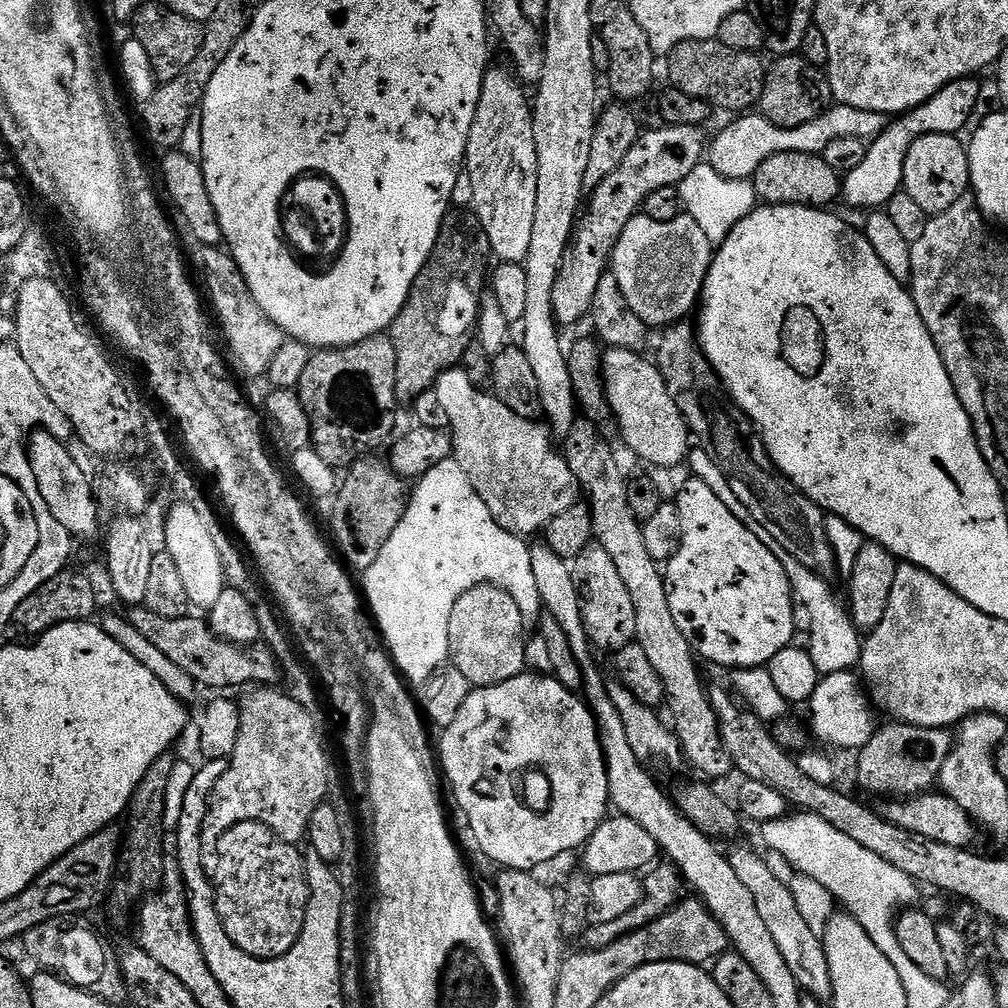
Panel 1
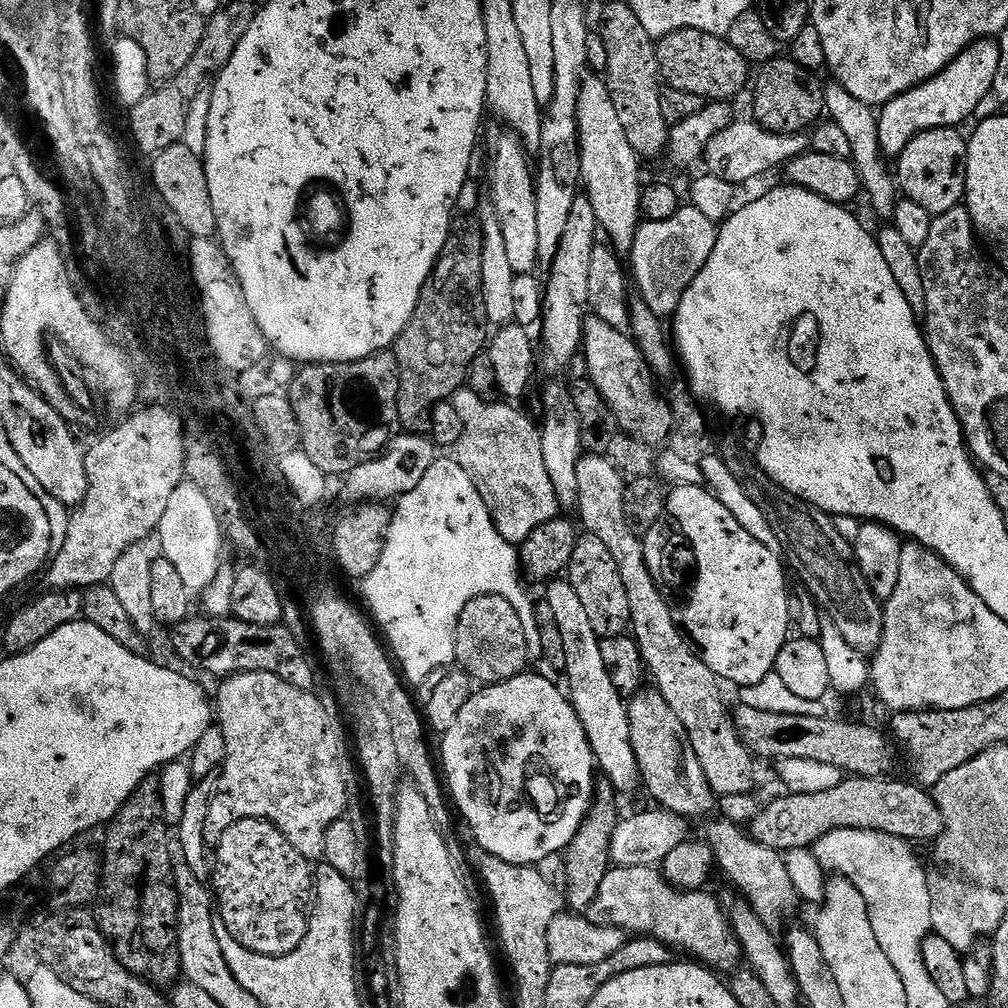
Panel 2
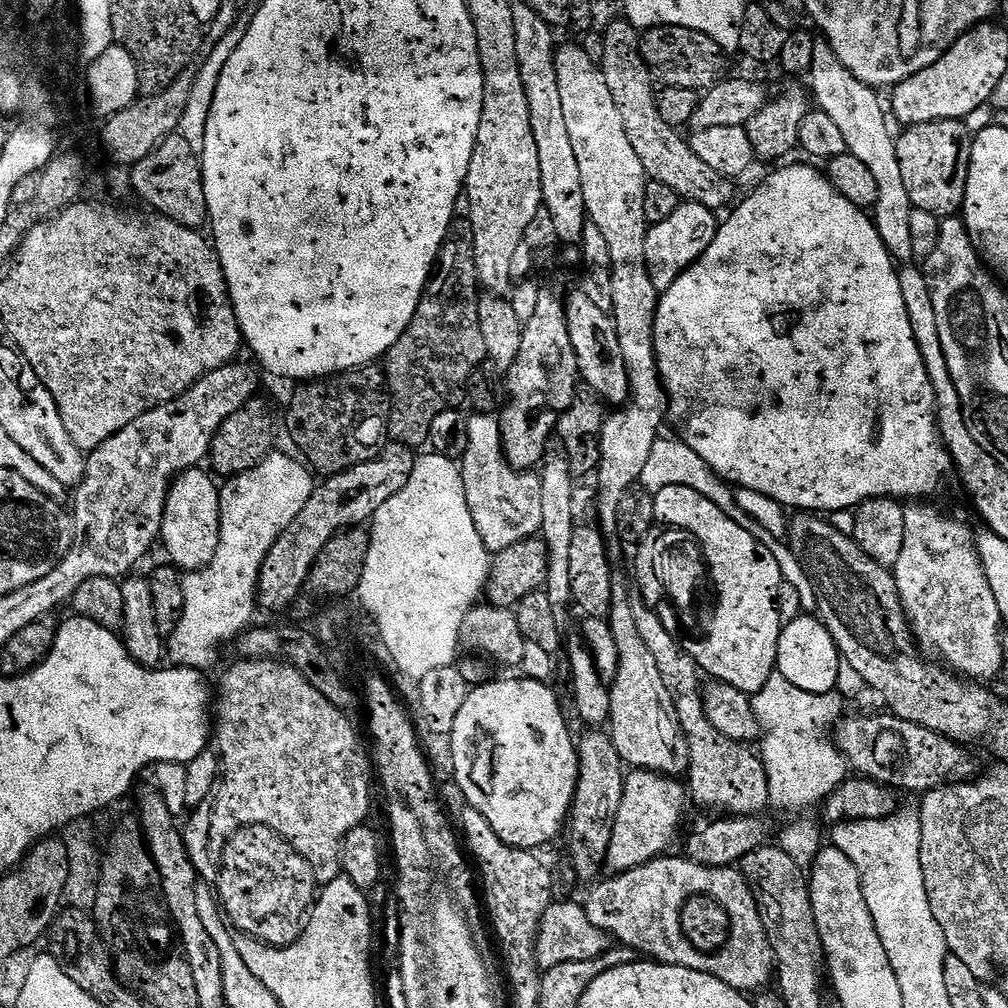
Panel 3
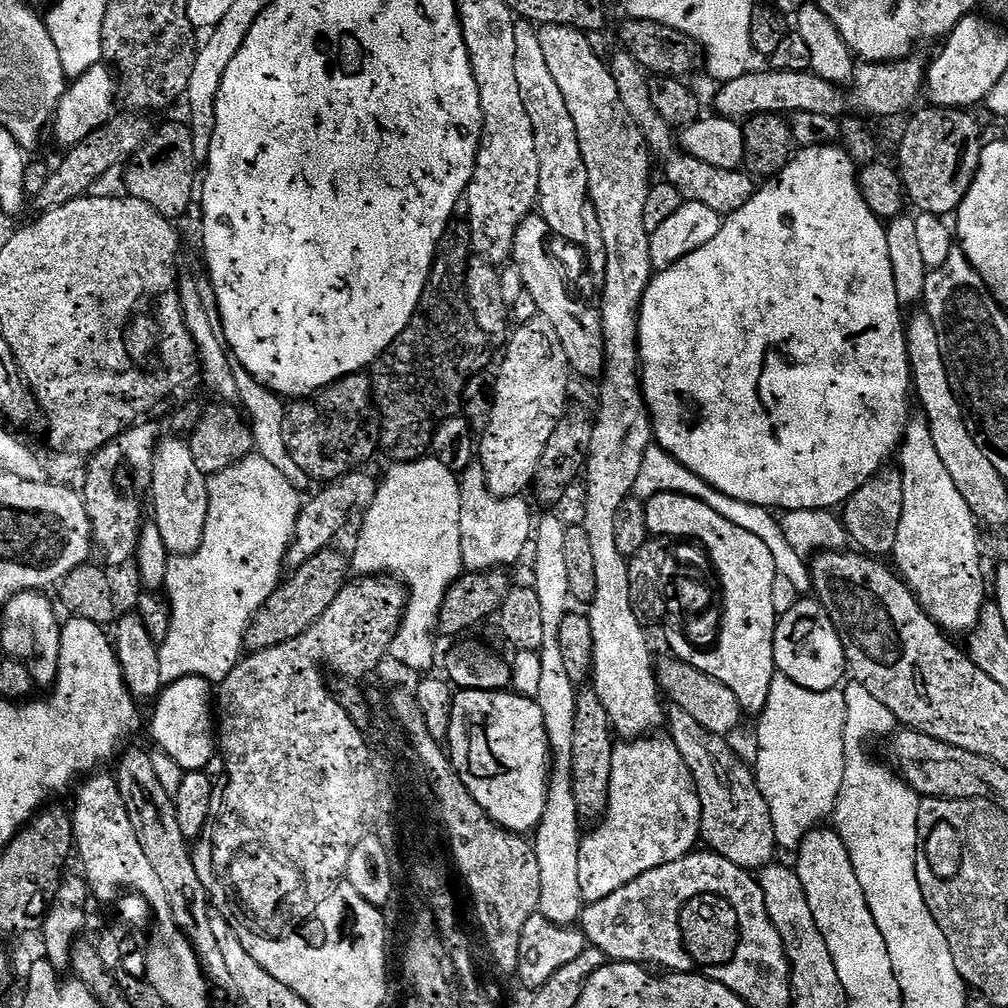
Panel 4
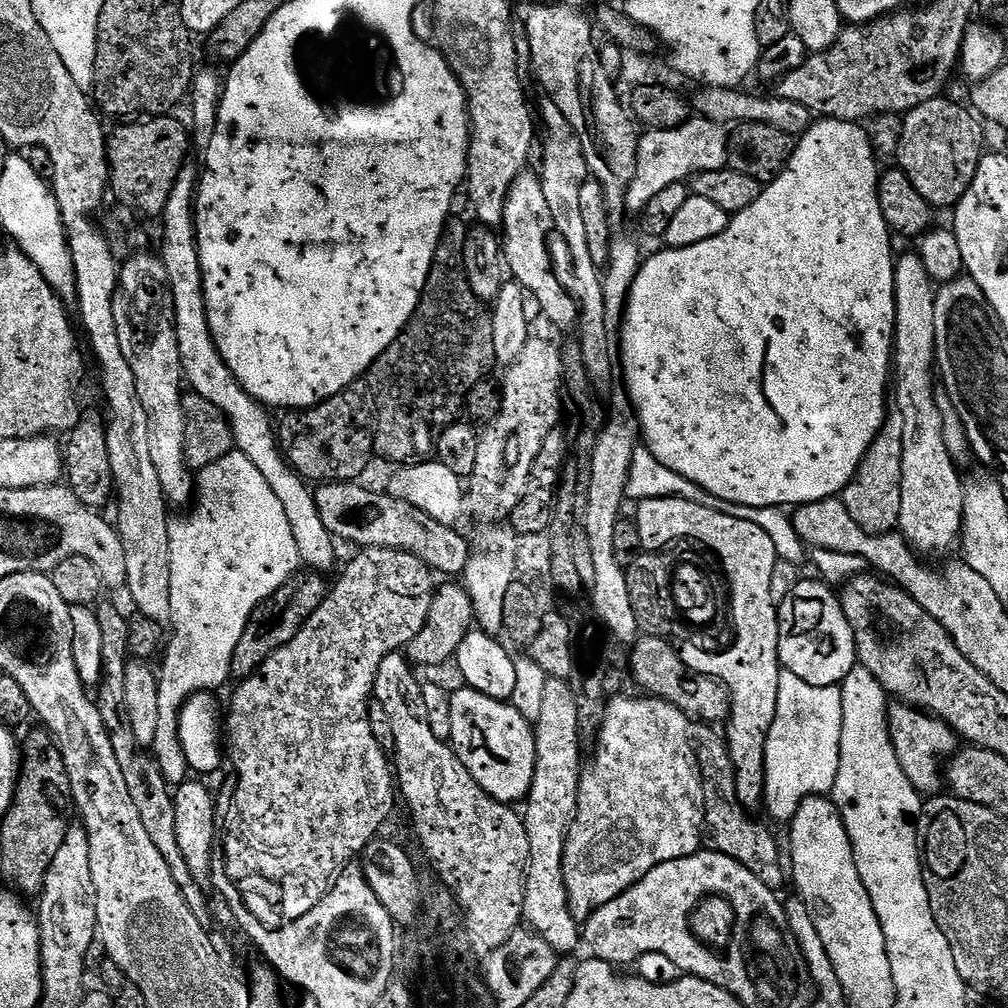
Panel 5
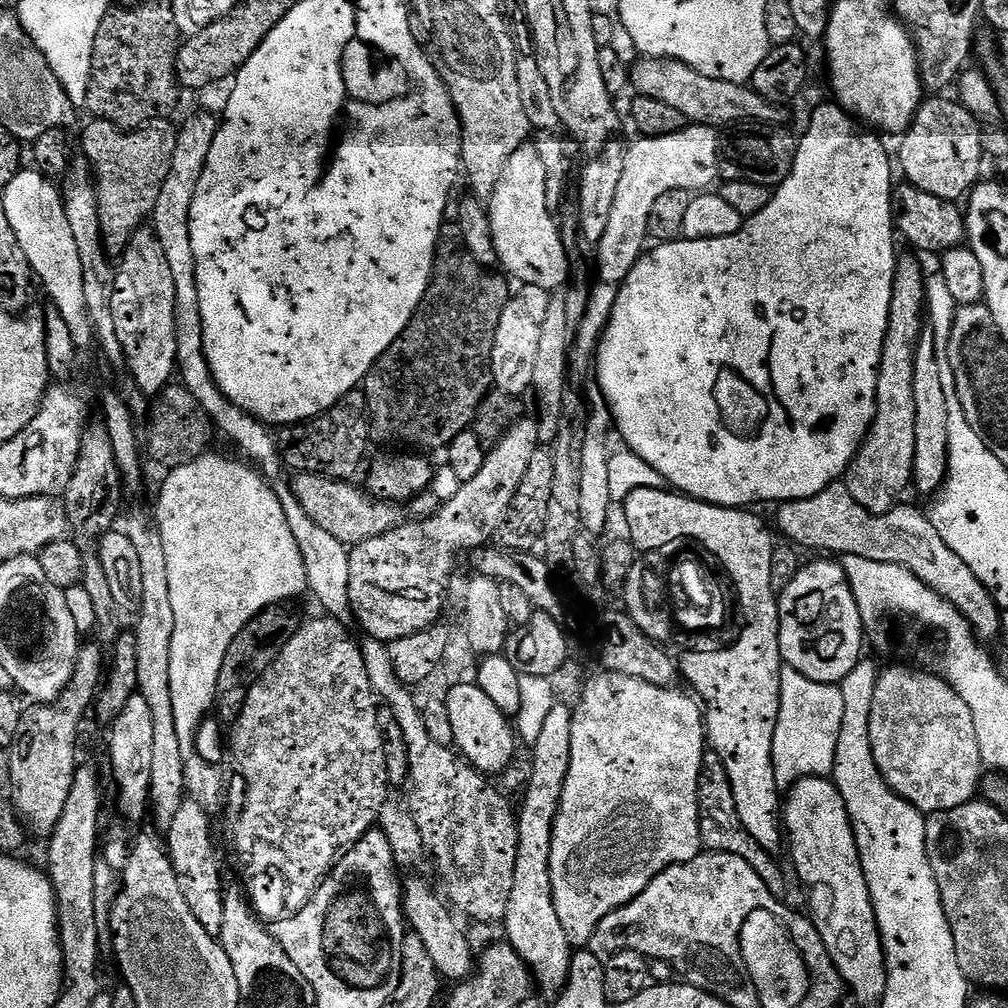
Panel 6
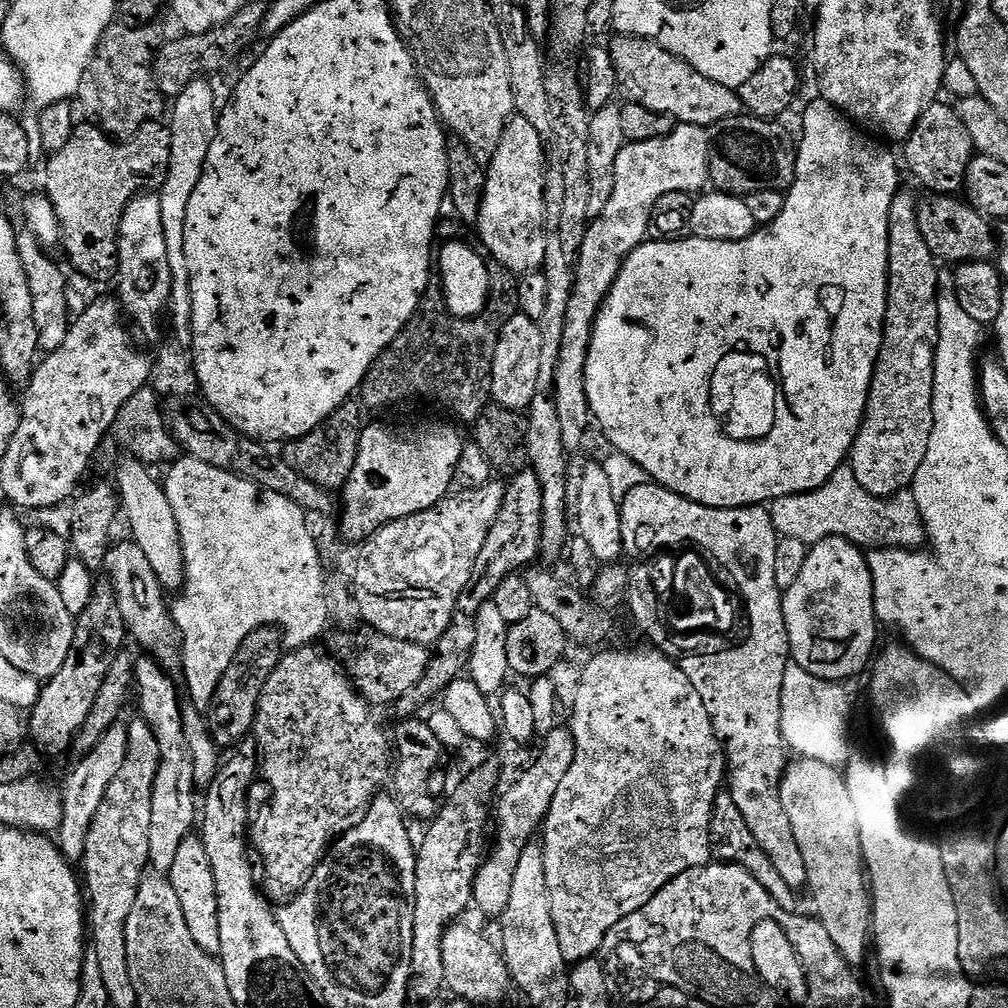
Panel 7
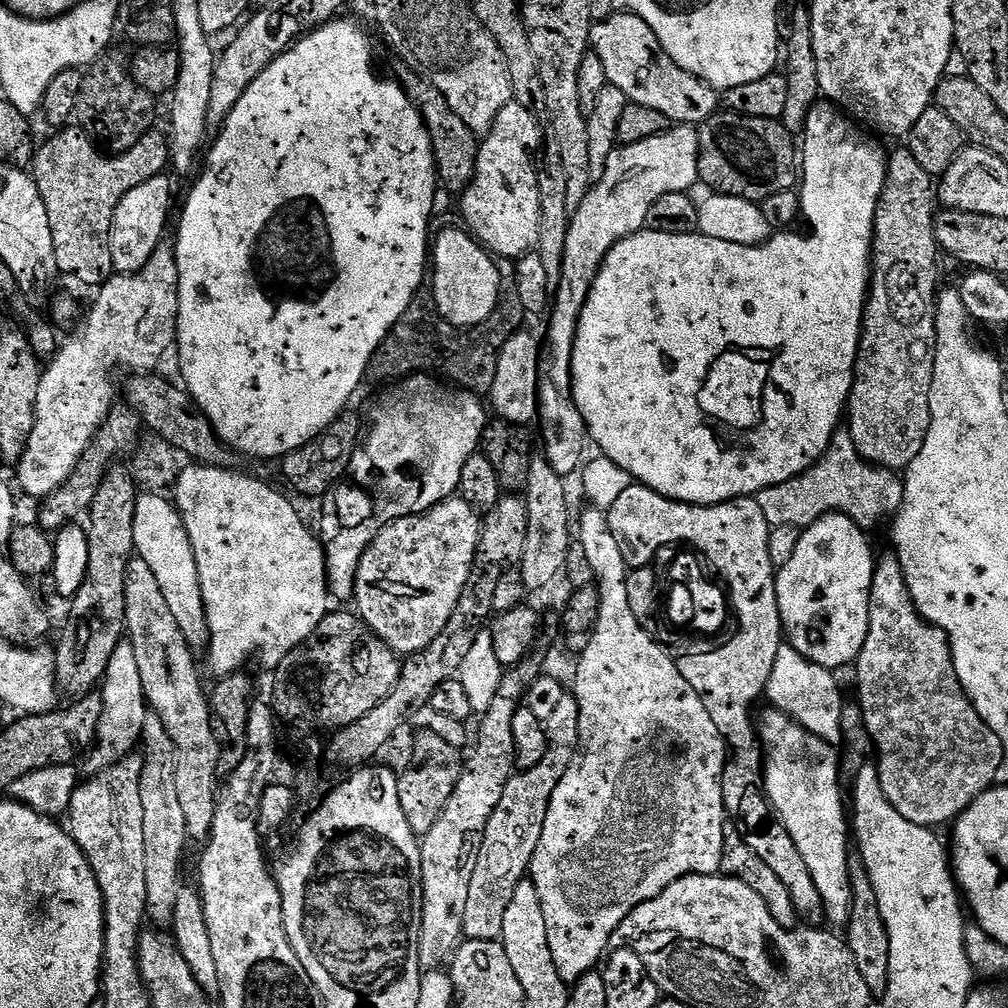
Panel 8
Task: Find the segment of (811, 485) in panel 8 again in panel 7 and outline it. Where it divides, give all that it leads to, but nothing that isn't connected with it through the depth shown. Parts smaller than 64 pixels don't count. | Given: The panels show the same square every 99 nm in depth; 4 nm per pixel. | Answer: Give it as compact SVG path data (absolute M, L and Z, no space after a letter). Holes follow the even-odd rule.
M841 466L826 483L814 490L771 501L770 511L776 531L781 537L796 538L807 546L831 536L840 536L861 550L916 550L926 540L924 521L920 518L918 502L912 491L903 490L892 496L875 496L859 485L858 478L848 466Z

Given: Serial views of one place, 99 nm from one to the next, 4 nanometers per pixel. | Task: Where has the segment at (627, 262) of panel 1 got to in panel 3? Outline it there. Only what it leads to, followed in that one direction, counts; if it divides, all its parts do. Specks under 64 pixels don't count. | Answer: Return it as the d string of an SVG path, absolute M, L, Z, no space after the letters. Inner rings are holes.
M684 202L681 203L678 210L674 210L674 214L670 214L670 218L666 218L666 222L658 222L649 227L648 237L646 238L646 262L648 263L648 273L654 282L657 293L662 294L666 290L670 290L670 286L674 286L676 279L706 251L710 242L714 242L718 227L716 216L717 213L713 209L701 204Z

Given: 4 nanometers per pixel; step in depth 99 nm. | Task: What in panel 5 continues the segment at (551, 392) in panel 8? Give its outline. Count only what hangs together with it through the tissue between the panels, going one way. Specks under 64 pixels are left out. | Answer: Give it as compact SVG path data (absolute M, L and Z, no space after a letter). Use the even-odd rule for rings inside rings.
M689 118L685 124L665 132L645 131L638 146L638 166L634 170L634 182L626 194L629 213L643 213L646 202L654 198L666 186L691 181L697 172L722 170L728 162L728 137L725 125L712 120Z

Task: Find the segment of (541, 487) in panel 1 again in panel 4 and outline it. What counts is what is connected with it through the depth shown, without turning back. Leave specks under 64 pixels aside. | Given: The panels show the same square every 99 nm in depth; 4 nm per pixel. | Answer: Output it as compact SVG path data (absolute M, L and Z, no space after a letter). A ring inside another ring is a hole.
M479 467L464 469L460 480L460 553L468 572L500 570L523 554L534 536L533 505L529 504L520 496L494 495Z

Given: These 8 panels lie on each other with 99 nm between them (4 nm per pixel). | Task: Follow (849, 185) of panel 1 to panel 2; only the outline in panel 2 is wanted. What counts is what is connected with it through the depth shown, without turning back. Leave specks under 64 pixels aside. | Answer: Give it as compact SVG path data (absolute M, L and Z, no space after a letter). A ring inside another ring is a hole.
M995 39L979 40L970 45L950 66L934 78L906 90L898 98L883 105L878 112L878 140L885 157L898 158L915 136L935 128L956 128L963 120L972 120L978 102L992 92L994 78L998 75L1000 45Z

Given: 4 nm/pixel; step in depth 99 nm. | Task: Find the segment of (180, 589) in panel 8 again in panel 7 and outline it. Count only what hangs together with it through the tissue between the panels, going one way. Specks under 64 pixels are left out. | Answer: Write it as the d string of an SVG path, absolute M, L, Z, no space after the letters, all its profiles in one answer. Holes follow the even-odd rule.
M124 458L120 469L116 472L115 487L122 501L122 516L128 519L132 527L131 539L142 546L142 554L150 562L158 582L166 590L183 589L184 587L184 555L178 522L174 518L174 510L170 506L170 498L166 498L164 485L159 479L152 477L153 469L135 458Z

